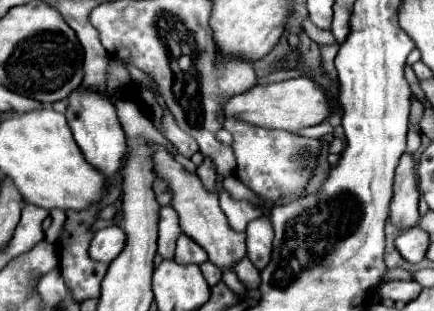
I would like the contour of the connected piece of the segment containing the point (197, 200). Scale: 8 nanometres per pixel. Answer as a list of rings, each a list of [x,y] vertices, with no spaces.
[[[156,145],[156,153],[152,155],[152,159],[156,165],[156,175],[170,183],[170,189],[174,193],[172,207],[178,211],[182,231],[188,237],[192,237],[200,247],[204,247],[204,251],[208,253],[208,259],[214,265],[218,265],[220,269],[232,267],[238,259],[242,259],[246,255],[246,237],[244,237],[244,233],[236,233],[234,229],[230,229],[230,225],[224,217],[224,211],[218,205],[218,195],[214,191],[204,189],[198,175],[190,175],[180,163],[176,163],[168,155],[168,151],[164,147]]]

